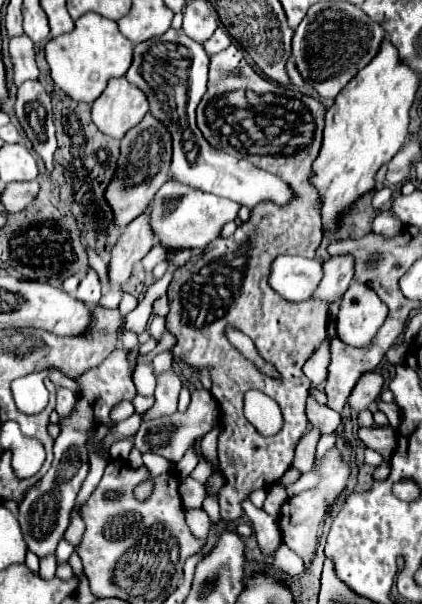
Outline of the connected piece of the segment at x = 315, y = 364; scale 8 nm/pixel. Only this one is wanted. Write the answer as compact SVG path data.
M325 340L319 350L317 350L317 356L309 358L303 366L303 372L305 376L311 380L313 386L319 386L323 384L323 380L327 378L327 366L329 366L329 340Z

